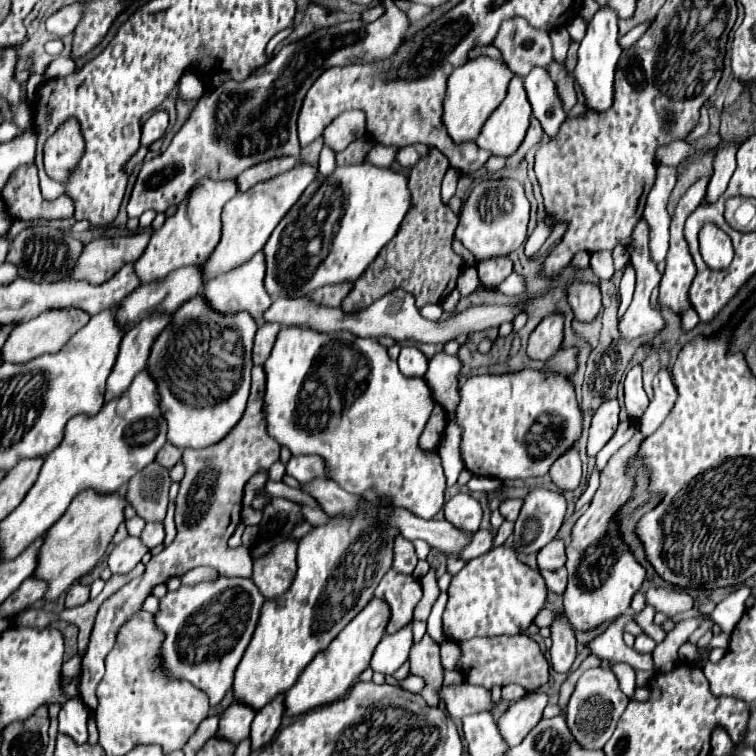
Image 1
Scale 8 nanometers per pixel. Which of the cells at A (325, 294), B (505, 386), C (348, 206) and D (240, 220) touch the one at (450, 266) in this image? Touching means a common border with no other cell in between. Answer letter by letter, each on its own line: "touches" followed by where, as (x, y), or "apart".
A: touches (347, 295)
B: apart
C: touches (394, 235)
D: apart

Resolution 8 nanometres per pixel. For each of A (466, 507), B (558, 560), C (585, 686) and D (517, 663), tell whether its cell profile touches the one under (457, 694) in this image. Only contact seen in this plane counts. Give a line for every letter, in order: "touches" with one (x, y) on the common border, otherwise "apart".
A: apart
B: apart
C: apart
D: touches (479, 685)

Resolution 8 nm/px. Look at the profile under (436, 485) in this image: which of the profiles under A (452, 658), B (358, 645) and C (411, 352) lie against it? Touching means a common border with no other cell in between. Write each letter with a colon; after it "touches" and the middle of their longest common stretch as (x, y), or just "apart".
A: apart
B: apart
C: touches (406, 375)

